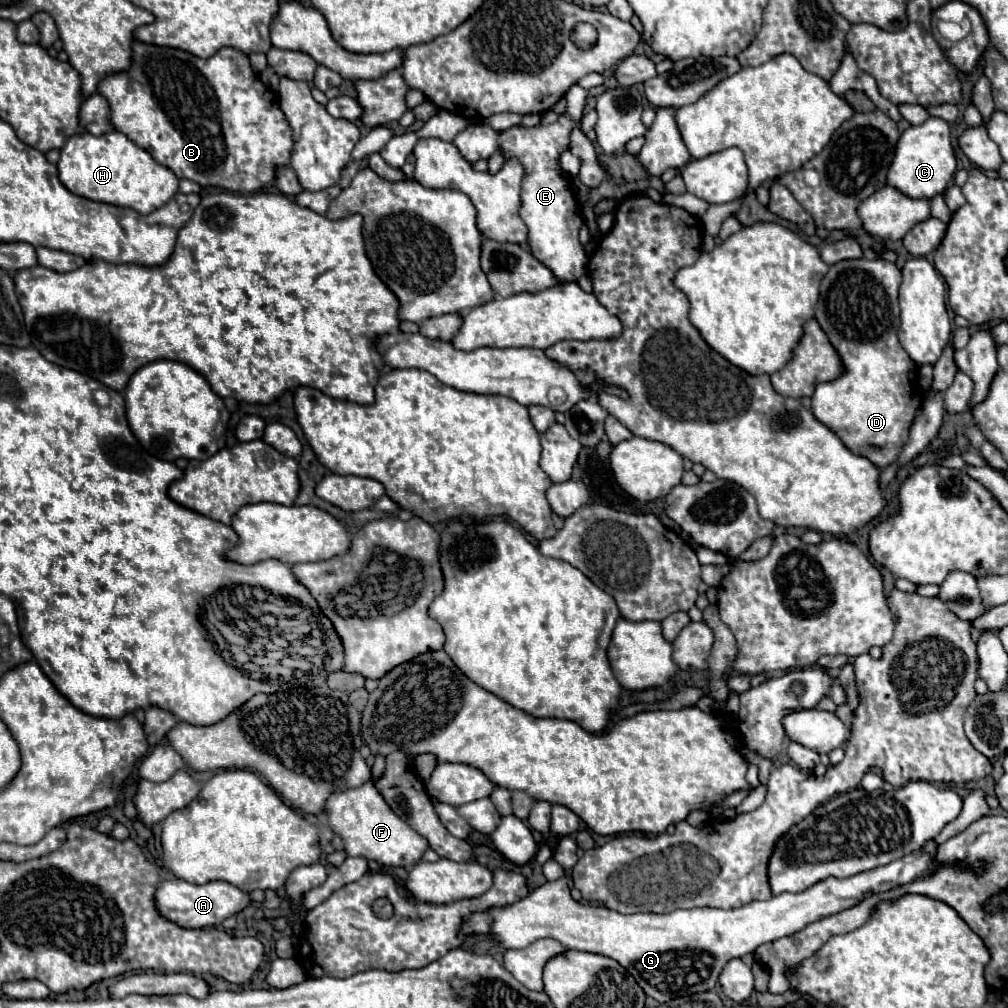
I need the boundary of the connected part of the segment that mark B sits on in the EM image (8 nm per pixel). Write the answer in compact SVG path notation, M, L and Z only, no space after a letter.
M135 41L131 69L105 77L97 91L109 101L113 127L149 151L157 163L169 167L179 179L195 181L201 187L255 193L275 183L275 167L291 163L295 145L291 125L277 105L273 91L253 73L249 57L237 49L225 47L209 59L201 59L181 49Z

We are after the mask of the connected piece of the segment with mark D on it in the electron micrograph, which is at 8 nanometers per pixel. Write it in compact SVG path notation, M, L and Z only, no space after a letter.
M883 259L839 261L831 265L827 275L823 277L821 295L819 295L817 309L815 309L815 319L827 333L831 345L841 355L845 373L835 381L817 385L811 397L813 401L811 411L853 453L867 457L879 469L885 469L897 461L899 451L907 445L913 417L925 399L923 389L919 385L919 377L917 377L917 365L911 361L907 351L901 347L897 339L897 329L893 329L893 327L899 327L901 323L899 321L901 311L897 303L899 285L901 285L901 269L891 261L883 261Z

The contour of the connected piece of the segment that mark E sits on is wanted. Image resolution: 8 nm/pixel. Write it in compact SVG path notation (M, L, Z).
M573 85L565 94L567 108L559 115L557 121L539 127L511 127L505 133L497 135L495 129L487 125L469 125L453 139L453 145L461 151L467 161L489 159L497 147L503 147L505 157L517 157L527 177L523 179L521 191L521 219L529 229L529 247L535 259L547 265L559 281L577 281L587 271L587 255L579 243L579 229L583 227L583 217L575 193L571 193L569 175L559 167L559 153L569 149L569 135L571 129L579 123L586 104L587 91L579 85Z

